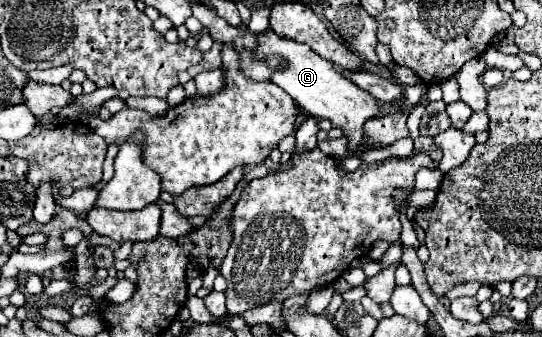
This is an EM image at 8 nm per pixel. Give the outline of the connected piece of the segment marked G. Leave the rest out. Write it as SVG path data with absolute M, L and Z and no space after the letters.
M268 30L266 34L260 34L258 48L254 50L254 56L258 60L264 60L268 56L284 58L286 60L286 68L274 72L272 74L272 82L278 84L284 92L288 92L292 96L292 100L300 108L304 108L312 116L328 118L332 122L332 126L340 128L344 132L344 136L348 138L348 150L350 152L358 152L358 154L364 152L362 126L364 126L366 120L378 116L378 110L380 110L376 100L366 90L358 88L354 82L344 78L342 72L338 68L334 68L332 62L320 58L308 46L292 42L292 40L286 40L286 38L280 38L272 30Z

